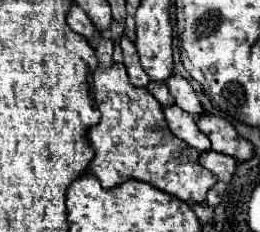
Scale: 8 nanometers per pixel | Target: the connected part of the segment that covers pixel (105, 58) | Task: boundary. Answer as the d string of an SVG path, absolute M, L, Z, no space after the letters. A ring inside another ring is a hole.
M103 39L97 47L99 67L93 73L93 93L101 121L87 131L87 141L95 151L89 169L93 169L93 175L101 179L105 189L127 179L137 179L181 201L203 203L207 191L215 185L215 177L199 163L199 153L169 131L157 99L151 97L149 103L149 93L129 83L125 65L115 63L111 51L113 43L109 39Z

